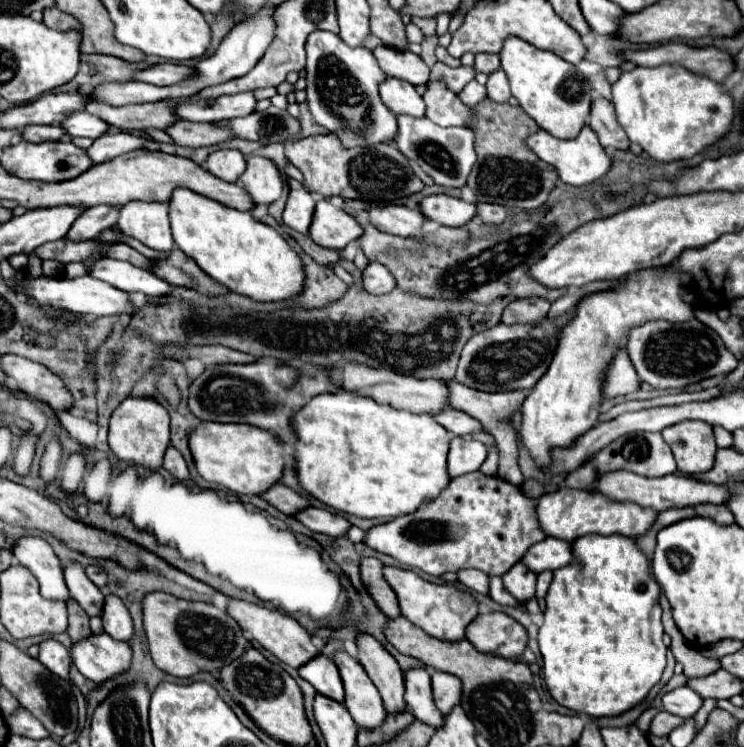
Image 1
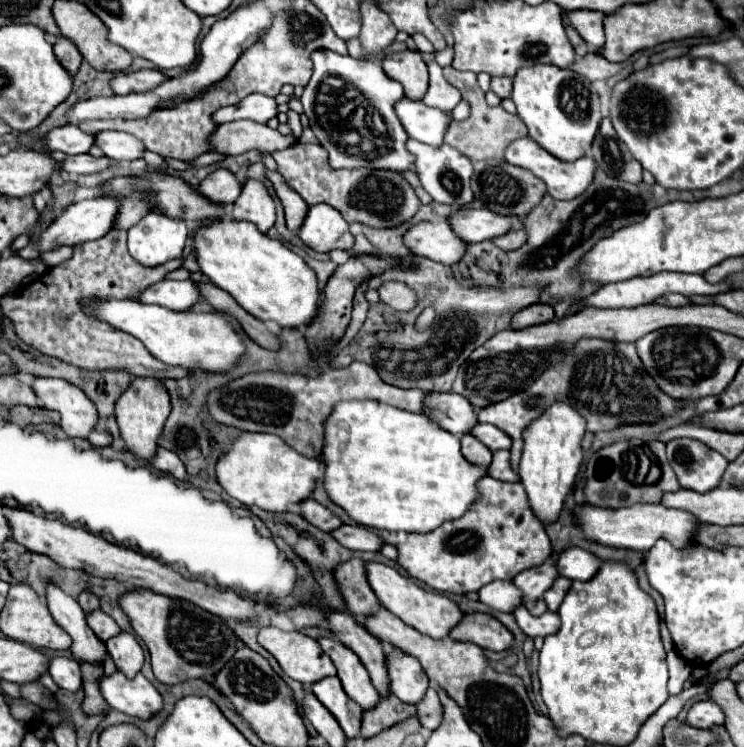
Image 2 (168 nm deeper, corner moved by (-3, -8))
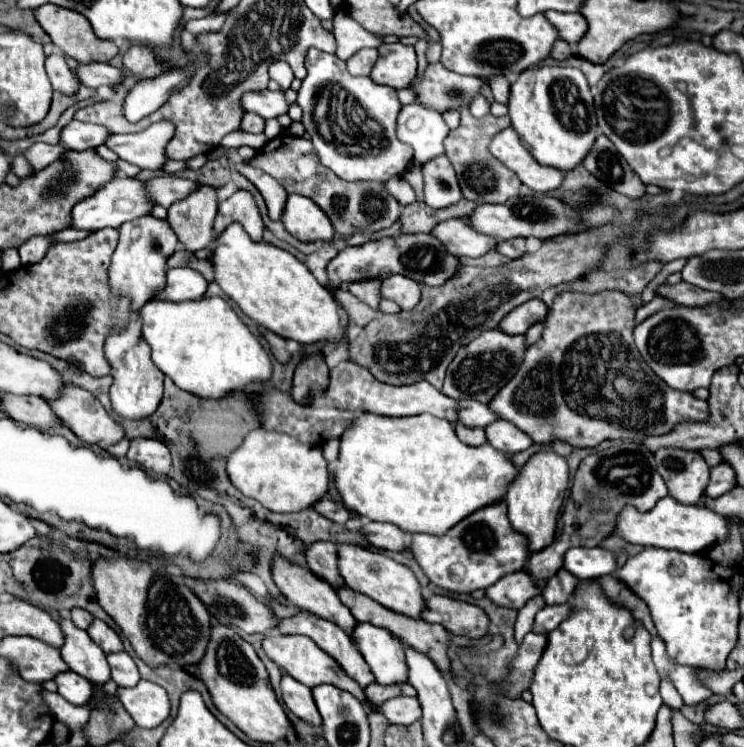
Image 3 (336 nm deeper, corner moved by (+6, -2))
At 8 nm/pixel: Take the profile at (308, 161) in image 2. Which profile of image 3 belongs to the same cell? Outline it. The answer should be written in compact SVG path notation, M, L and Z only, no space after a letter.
M280 134L268 140L258 154L250 160L250 166L268 172L272 178L280 182L280 186L288 194L302 194L314 200L322 212L330 218L334 230L342 236L354 234L372 234L384 228L390 228L400 218L400 204L384 190L380 182L344 182L332 174L326 166L320 166L316 158L316 150L310 140L296 138L288 134Z

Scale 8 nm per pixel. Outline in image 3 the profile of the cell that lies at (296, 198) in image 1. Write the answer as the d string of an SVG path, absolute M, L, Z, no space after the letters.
M242 162L242 164L236 164L236 170L238 170L242 176L246 176L246 178L260 190L260 194L262 194L266 206L268 206L268 216L270 216L272 220L280 220L282 210L284 210L284 206L286 206L286 198L288 198L286 190L284 190L270 174L262 172L262 170L258 170L258 168L252 168L252 166L244 164L244 162Z

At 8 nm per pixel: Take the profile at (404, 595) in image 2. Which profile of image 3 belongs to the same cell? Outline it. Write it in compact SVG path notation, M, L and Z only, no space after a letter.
M340 544L338 546L338 570L348 588L370 596L372 600L376 600L378 604L394 612L400 612L410 618L420 618L420 610L424 608L424 598L420 594L420 584L408 566L398 564L396 560L388 558L386 554L372 552L362 546Z

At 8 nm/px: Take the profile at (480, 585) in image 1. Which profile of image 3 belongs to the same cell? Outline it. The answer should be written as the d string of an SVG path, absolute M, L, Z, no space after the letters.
M520 570L520 572L512 572L512 574L500 578L496 584L492 584L486 590L486 596L492 598L492 602L496 602L498 606L520 610L530 598L534 598L540 592L542 592L542 588L536 584L536 580L526 570Z

